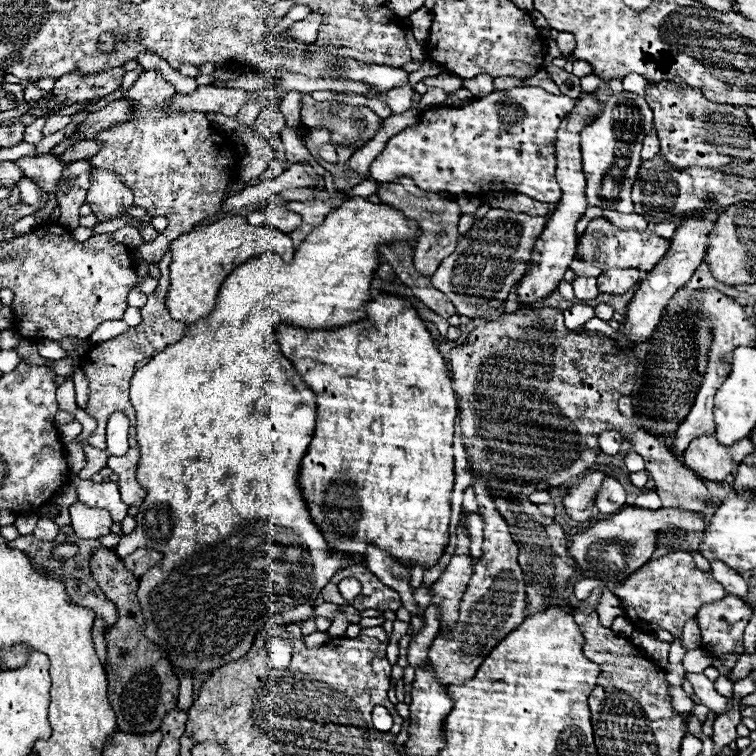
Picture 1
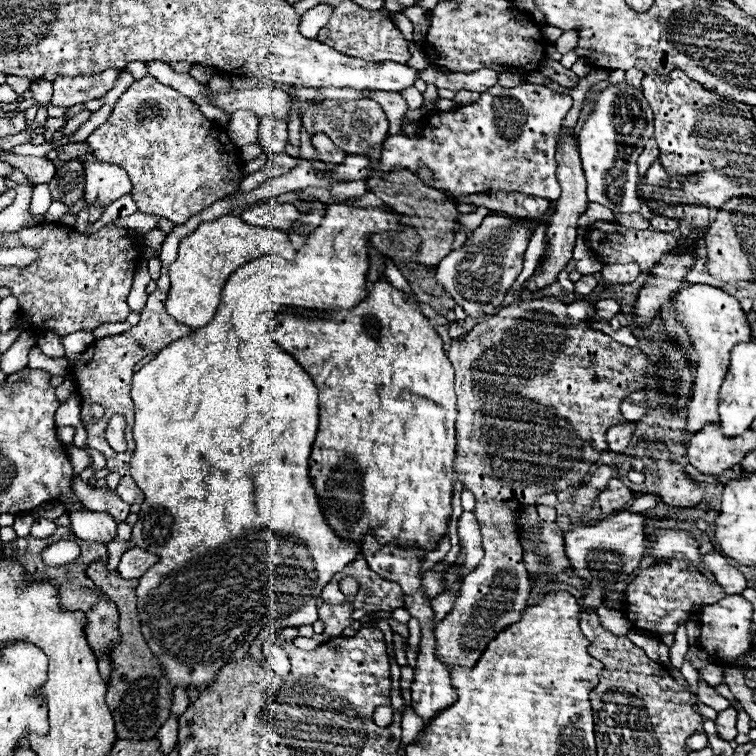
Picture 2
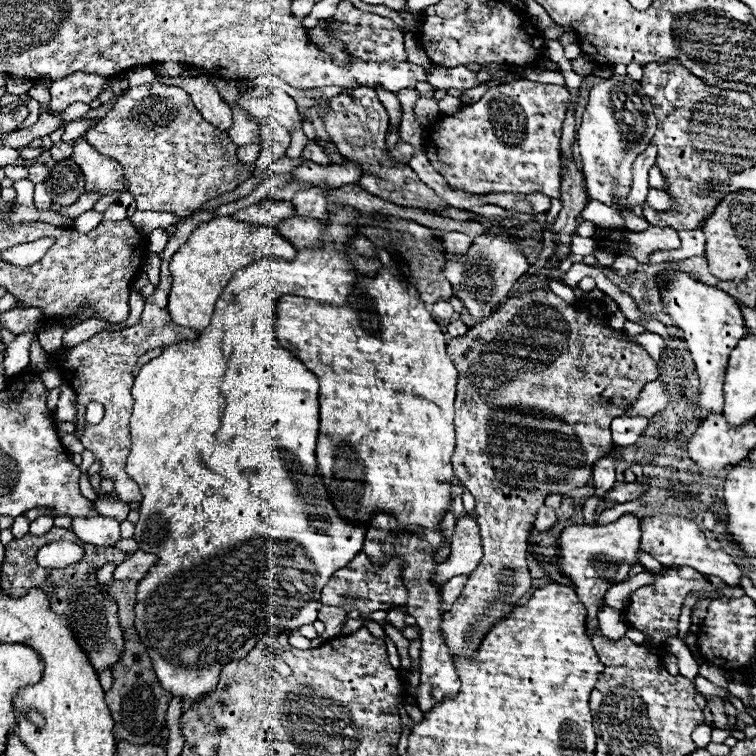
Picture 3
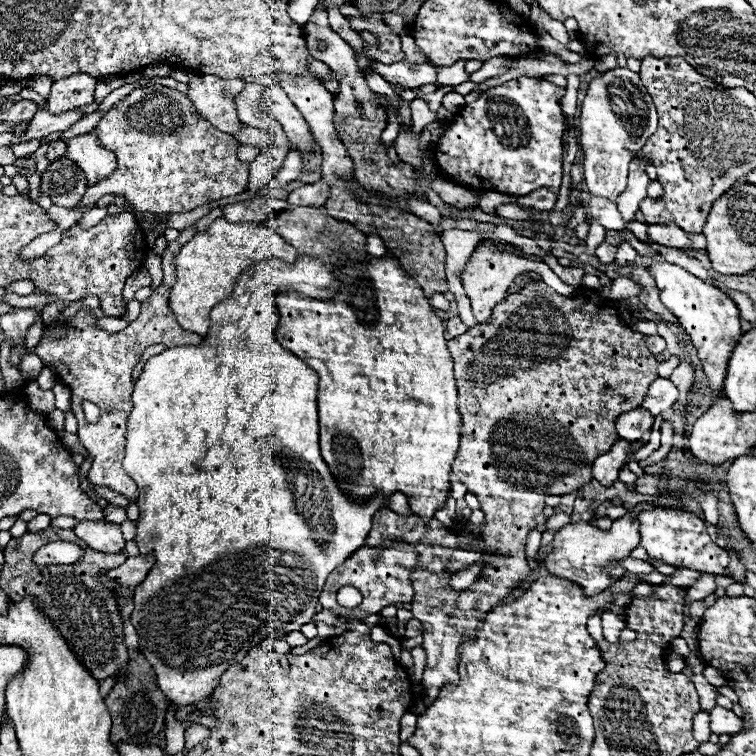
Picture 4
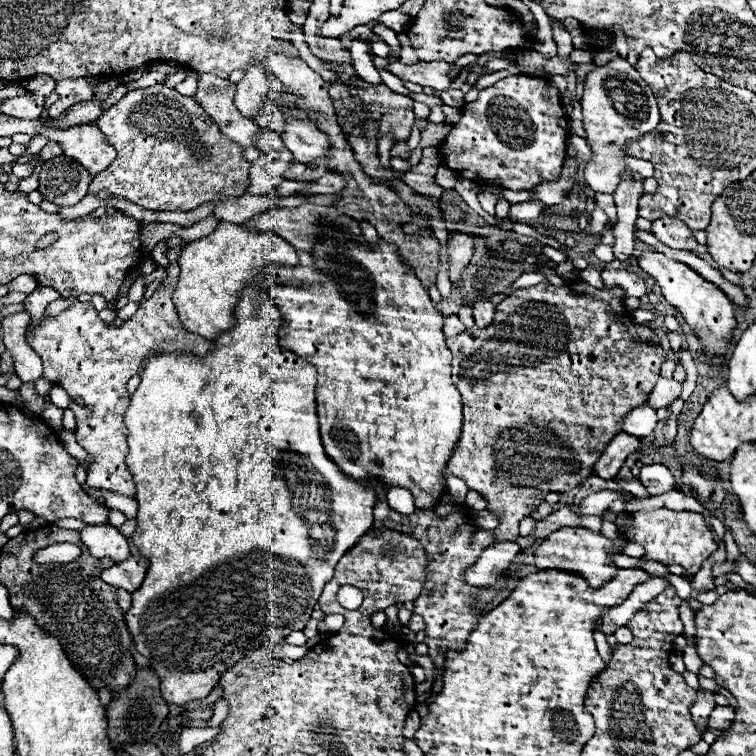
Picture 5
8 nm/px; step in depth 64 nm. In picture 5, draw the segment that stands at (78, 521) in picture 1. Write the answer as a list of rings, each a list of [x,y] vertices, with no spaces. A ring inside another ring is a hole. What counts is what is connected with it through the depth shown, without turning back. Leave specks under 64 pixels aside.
[[[88,524],[86,528],[80,530],[80,538],[88,546],[92,556],[96,556],[96,558],[114,558],[116,562],[122,562],[130,556],[128,540],[120,534],[120,530],[116,526]]]

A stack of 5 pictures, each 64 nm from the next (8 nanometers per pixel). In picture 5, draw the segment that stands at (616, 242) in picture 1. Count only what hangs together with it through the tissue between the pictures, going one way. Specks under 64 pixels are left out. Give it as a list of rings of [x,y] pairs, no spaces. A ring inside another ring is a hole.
[[[674,218],[656,220],[652,224],[652,234],[660,242],[664,242],[666,246],[676,248],[676,250],[696,250],[698,248],[698,242],[692,236],[692,230],[686,228],[686,224],[680,224],[680,220],[674,220]]]

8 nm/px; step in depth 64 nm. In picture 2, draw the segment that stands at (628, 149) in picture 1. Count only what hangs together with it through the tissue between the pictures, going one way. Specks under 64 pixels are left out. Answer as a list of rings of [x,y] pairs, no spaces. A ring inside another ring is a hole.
[[[626,82],[608,86],[596,96],[594,110],[588,114],[580,134],[578,146],[582,156],[582,168],[588,180],[588,200],[598,202],[612,212],[632,214],[640,212],[640,200],[636,198],[638,186],[638,156],[654,134],[652,110],[642,92]]]

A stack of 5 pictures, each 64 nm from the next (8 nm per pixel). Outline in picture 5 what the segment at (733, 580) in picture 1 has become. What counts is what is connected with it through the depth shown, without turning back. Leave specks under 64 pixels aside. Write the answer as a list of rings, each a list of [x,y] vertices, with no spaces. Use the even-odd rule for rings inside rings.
[[[666,508],[650,510],[650,512],[636,512],[632,514],[632,528],[628,530],[628,538],[642,544],[646,554],[642,560],[656,560],[662,564],[680,564],[686,570],[700,570],[702,564],[718,550],[714,542],[712,530],[706,526],[702,514],[696,512],[674,512]]]

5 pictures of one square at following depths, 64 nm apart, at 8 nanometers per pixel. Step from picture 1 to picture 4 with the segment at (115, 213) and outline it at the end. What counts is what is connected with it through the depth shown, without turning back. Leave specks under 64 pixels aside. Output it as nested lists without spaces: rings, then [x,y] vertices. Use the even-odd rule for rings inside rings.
[[[82,134],[72,140],[66,140],[68,144],[68,158],[74,160],[86,174],[88,186],[94,186],[100,180],[106,180],[114,174],[116,156],[112,152],[106,152],[98,146],[98,138],[94,134]]]

